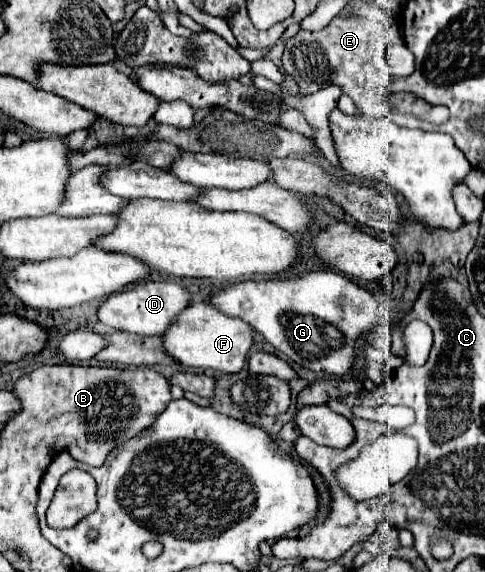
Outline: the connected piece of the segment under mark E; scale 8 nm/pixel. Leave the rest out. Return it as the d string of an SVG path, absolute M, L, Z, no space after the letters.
M334 17L322 31L304 31L286 43L286 53L282 55L284 69L300 87L302 95L316 93L328 85L338 85L348 97L354 99L360 113L364 115L386 115L386 95L392 83L390 67L386 63L386 37L374 31L368 19Z

